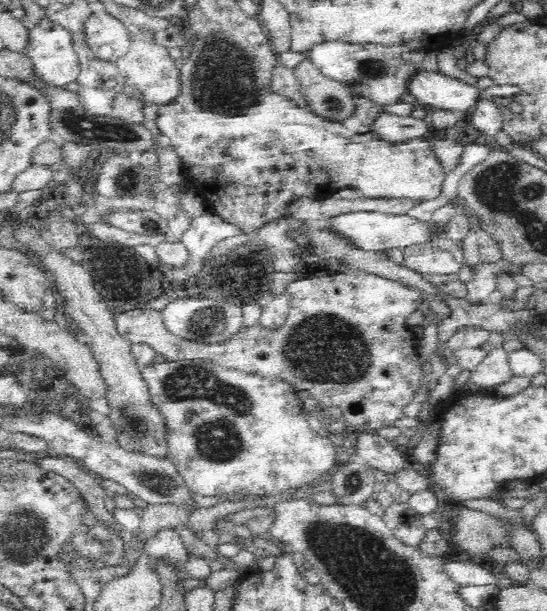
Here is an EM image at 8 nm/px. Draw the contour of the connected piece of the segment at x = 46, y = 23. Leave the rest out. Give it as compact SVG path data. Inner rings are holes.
M43 18L30 29L25 53L33 60L35 72L51 85L65 87L79 75L71 33L51 18Z

